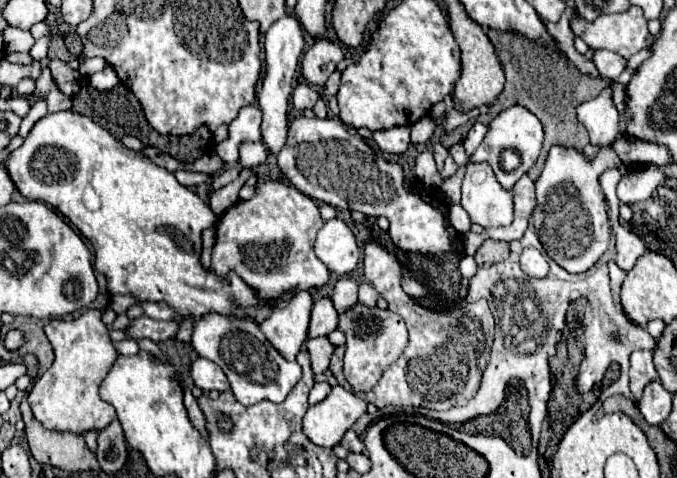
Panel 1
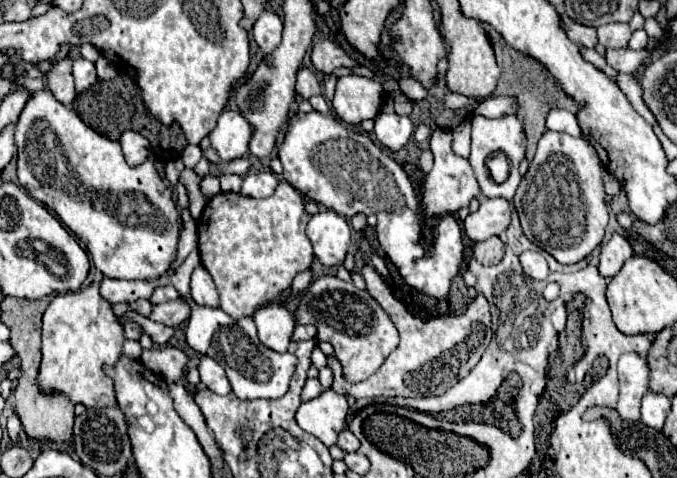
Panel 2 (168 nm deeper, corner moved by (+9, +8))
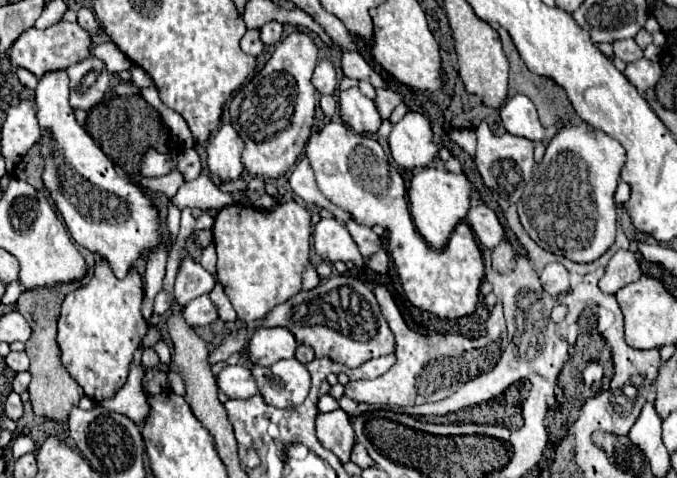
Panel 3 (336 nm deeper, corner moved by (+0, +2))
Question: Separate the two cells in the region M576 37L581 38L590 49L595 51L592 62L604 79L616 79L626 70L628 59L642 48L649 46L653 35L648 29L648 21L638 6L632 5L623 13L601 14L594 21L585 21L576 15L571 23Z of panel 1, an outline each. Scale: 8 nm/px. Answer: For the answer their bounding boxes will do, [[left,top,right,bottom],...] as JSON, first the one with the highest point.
[[571,5,653,59],[592,50,628,79]]

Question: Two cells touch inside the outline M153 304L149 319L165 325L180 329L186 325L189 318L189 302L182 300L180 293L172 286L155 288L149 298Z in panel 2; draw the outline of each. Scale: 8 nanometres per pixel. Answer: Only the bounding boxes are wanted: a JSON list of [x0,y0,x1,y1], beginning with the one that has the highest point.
[[149,286,180,305],[149,297,189,329]]

